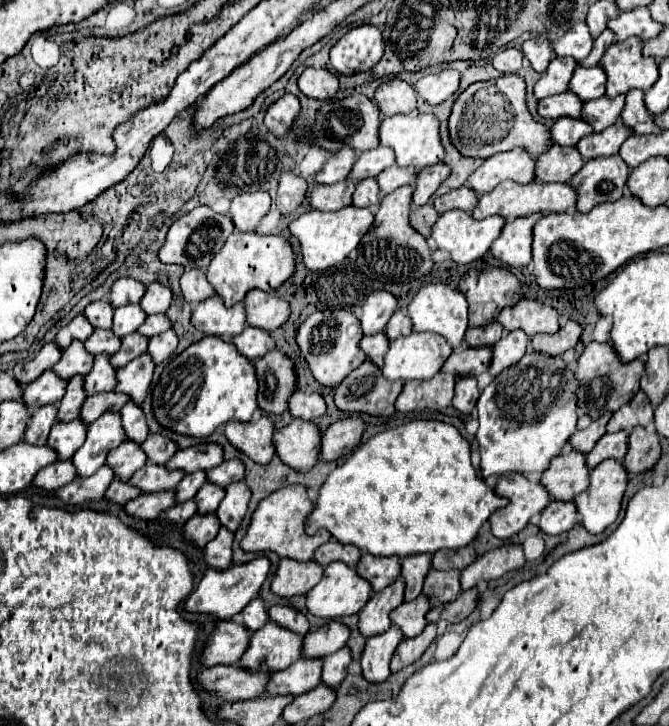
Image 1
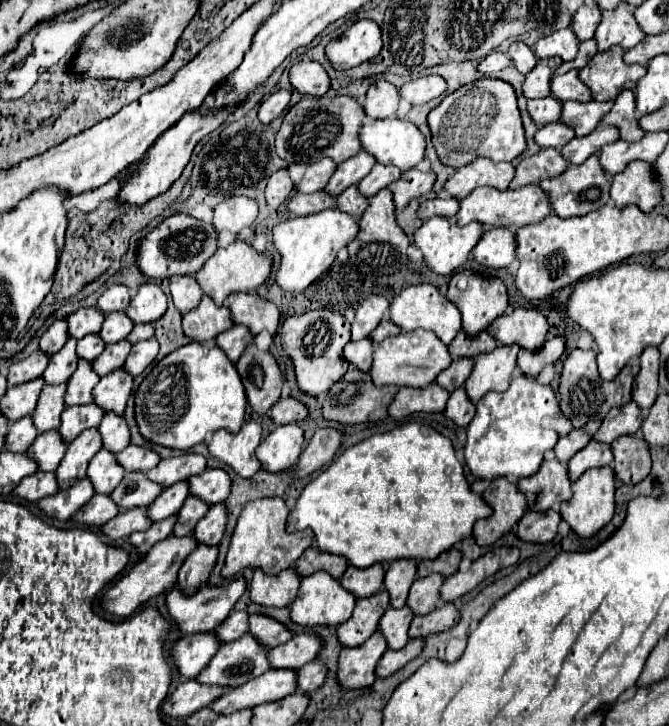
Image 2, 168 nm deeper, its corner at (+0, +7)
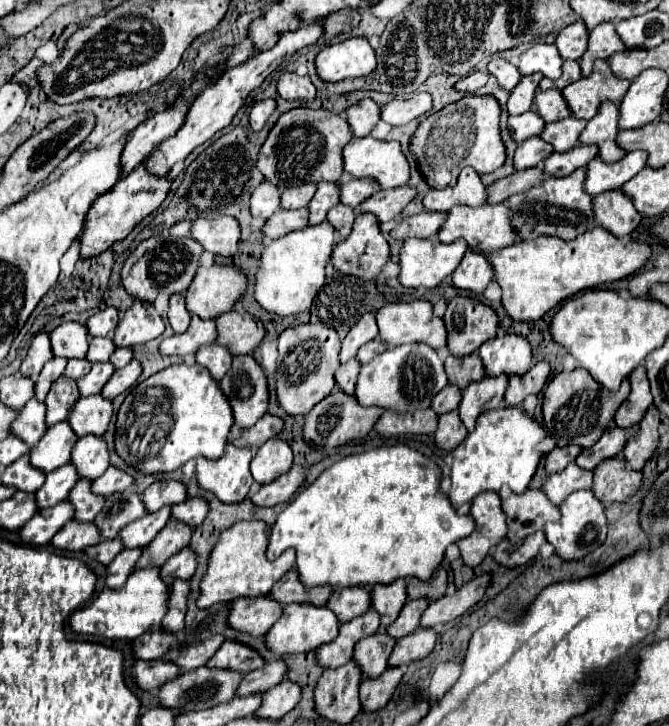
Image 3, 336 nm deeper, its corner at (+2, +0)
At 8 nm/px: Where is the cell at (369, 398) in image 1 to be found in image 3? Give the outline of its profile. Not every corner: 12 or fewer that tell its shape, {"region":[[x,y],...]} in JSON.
{"region":[[334,390],[306,414],[304,438],[366,438],[382,412]]}

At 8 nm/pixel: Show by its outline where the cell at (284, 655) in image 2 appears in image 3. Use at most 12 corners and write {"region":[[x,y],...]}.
{"region":[[284,660],[248,672],[238,694],[266,692],[288,674]]}

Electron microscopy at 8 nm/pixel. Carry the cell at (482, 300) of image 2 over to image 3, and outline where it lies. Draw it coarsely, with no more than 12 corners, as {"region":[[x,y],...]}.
{"region":[[454,296],[444,324],[450,354],[468,356],[496,336],[498,316]]}

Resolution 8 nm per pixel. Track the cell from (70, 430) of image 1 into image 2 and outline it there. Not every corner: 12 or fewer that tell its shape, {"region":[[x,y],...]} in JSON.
{"region":[[58,431],[40,433],[30,445],[38,471],[56,471],[66,443]]}

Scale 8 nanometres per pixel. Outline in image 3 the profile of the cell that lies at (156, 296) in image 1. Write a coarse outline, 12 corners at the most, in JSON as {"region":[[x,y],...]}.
{"region":[[134,300],[114,332],[116,346],[158,338],[164,320],[152,302]]}

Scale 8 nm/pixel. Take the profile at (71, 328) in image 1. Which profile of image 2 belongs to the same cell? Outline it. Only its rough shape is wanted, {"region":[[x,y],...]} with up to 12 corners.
{"region":[[66,321],[54,323],[40,337],[40,351],[60,351],[68,341]]}

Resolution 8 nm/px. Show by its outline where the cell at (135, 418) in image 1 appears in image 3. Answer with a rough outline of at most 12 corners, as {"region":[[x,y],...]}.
{"region":[[88,434],[74,446],[82,478],[96,480],[110,466],[104,436]]}

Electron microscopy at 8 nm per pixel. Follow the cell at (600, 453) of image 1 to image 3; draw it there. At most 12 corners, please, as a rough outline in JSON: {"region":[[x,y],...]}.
{"region":[[576,462],[546,480],[544,492],[552,502],[580,488],[590,488],[594,470]]}

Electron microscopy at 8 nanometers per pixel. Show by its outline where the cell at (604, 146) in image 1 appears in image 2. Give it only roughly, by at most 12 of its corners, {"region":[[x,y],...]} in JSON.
{"region":[[598,125],[574,137],[560,153],[580,165],[606,143],[618,141],[618,129]]}

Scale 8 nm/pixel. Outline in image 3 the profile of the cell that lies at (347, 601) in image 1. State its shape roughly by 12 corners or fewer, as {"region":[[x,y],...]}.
{"region":[[284,606],[268,630],[276,656],[316,650],[340,628],[328,606]]}

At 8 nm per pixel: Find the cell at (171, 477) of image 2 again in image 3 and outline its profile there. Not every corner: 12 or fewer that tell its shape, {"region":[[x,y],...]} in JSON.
{"region":[[178,480],[152,482],[144,494],[148,512],[184,502],[186,484]]}

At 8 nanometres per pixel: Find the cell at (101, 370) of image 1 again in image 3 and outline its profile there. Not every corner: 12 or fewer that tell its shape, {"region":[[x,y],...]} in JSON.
{"region":[[58,378],[46,396],[48,426],[80,400],[76,380]]}

